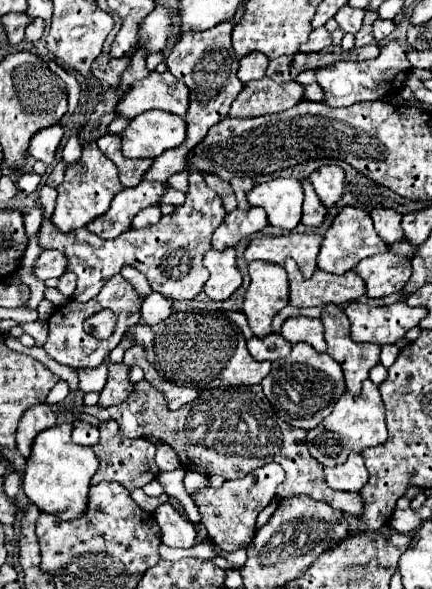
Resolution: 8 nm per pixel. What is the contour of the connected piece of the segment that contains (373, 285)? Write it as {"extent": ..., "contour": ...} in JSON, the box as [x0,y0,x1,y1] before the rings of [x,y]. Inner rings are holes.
{"extent":[355,253,411,297],"contour":[[[379,253],[359,261],[355,273],[365,281],[367,297],[385,297],[399,293],[411,277],[411,259],[393,253]]]}

